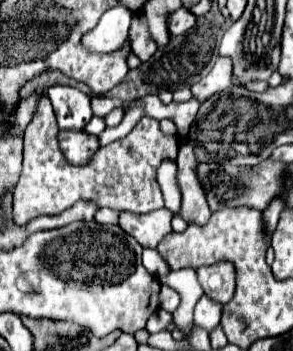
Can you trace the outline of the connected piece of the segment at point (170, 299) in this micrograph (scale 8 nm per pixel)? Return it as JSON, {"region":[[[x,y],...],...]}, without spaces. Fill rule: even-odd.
{"region":[[[162,285],[159,292],[160,307],[173,313],[180,303],[179,294],[166,285]]]}

